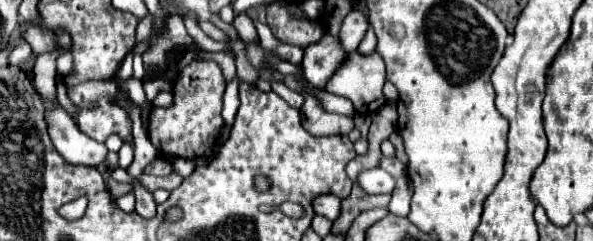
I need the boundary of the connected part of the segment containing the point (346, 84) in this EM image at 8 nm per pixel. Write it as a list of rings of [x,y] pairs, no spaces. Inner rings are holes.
[[[353,52],[328,81],[325,90],[349,98],[357,114],[367,114],[367,108],[369,114],[373,114],[385,104],[383,84],[385,84],[383,58],[377,52],[369,56]]]

